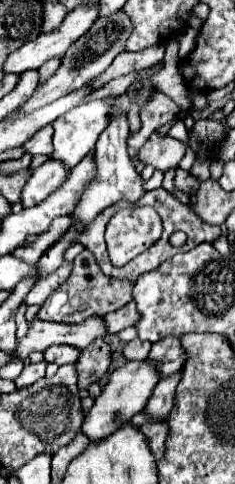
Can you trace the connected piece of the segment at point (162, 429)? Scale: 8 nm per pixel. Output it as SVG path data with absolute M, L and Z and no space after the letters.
M167 421L145 423L141 429L143 429L145 435L149 433L151 443L153 443L153 453L157 455L157 459L163 459L165 445L167 445L167 439L169 439L169 425L167 425Z

